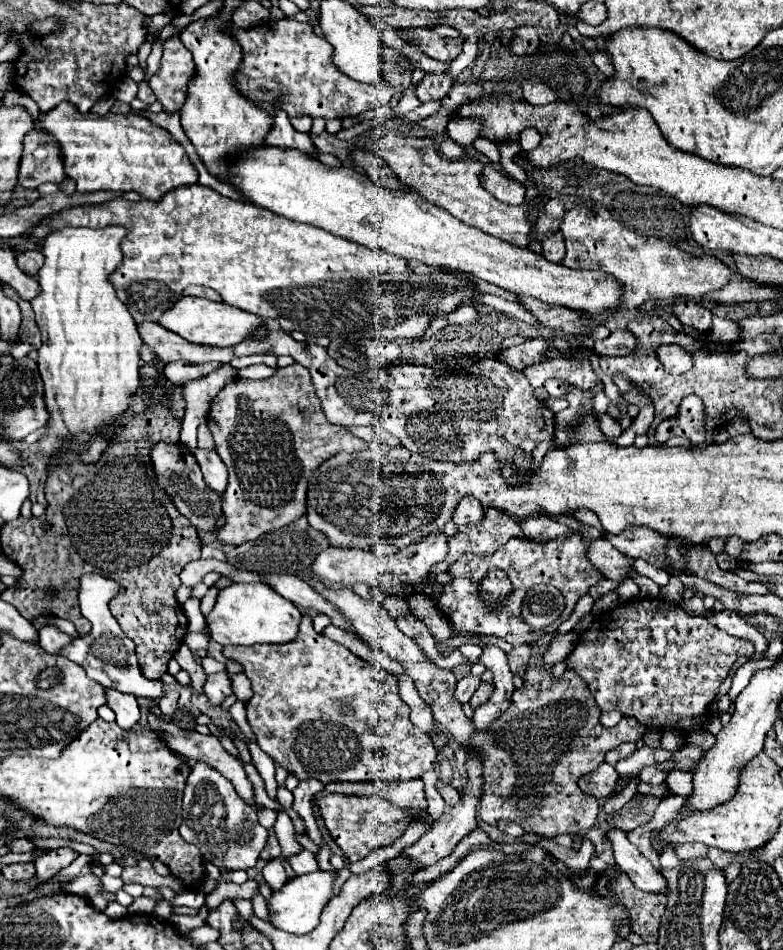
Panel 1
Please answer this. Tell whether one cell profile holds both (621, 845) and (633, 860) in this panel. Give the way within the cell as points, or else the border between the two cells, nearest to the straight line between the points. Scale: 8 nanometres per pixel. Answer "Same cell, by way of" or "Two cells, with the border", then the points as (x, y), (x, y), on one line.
Same cell, by way of (624, 856)

